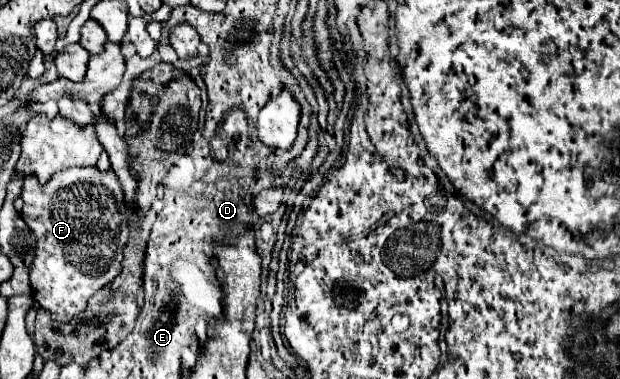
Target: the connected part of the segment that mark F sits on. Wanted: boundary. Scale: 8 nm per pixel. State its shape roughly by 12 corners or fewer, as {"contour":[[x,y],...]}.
{"contour":[[116,173],[26,177],[32,295],[70,323],[122,271]]}

